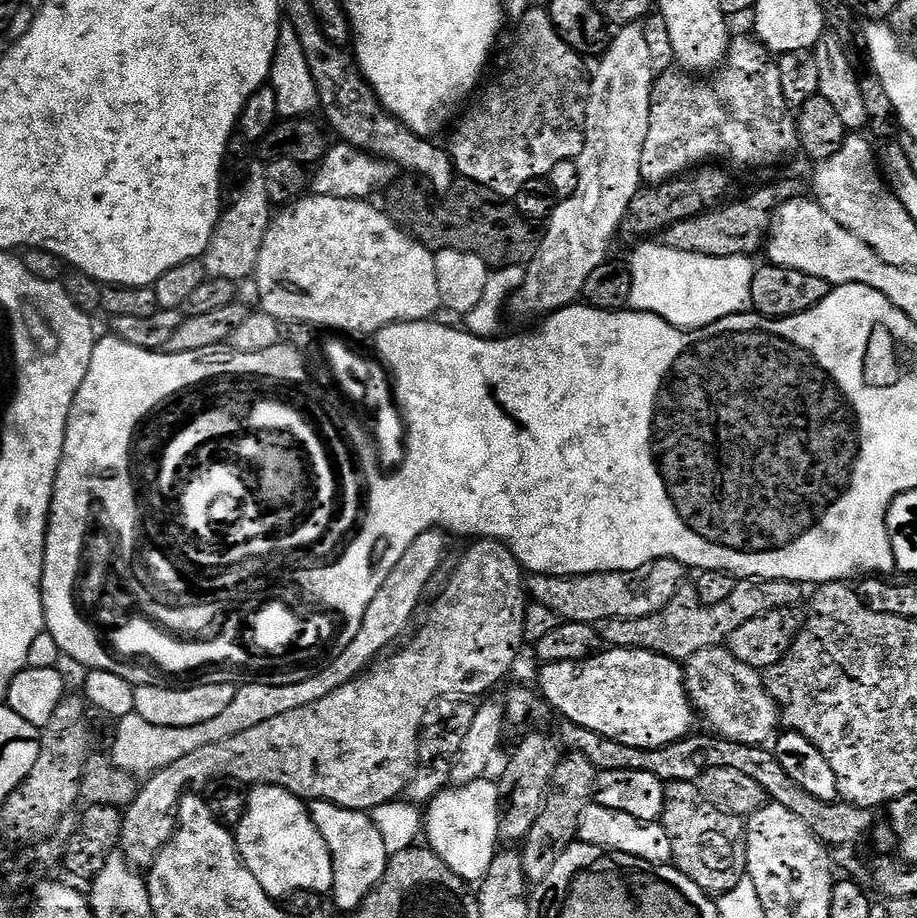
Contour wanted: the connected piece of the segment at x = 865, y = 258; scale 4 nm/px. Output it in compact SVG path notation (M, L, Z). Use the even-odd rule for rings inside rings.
M808 199L787 200L775 212L766 241L766 253L772 259L769 261L832 280L837 276L872 276L872 272L880 272L880 264L872 260L876 248L863 235L837 220L831 211L827 212L818 201Z

